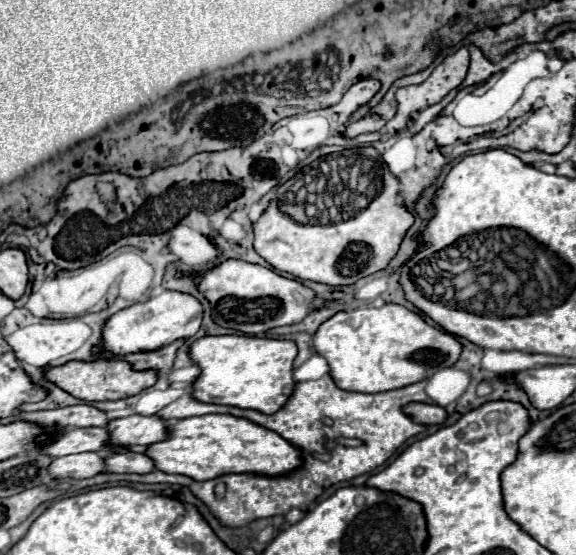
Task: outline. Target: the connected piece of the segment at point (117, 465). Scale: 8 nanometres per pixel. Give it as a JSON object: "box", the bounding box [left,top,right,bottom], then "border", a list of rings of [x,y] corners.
{"box":[106,454,154,474],"border":[[[108,454],[106,456],[106,472],[134,472],[134,474],[148,474],[154,472],[154,460],[146,454]]]}

